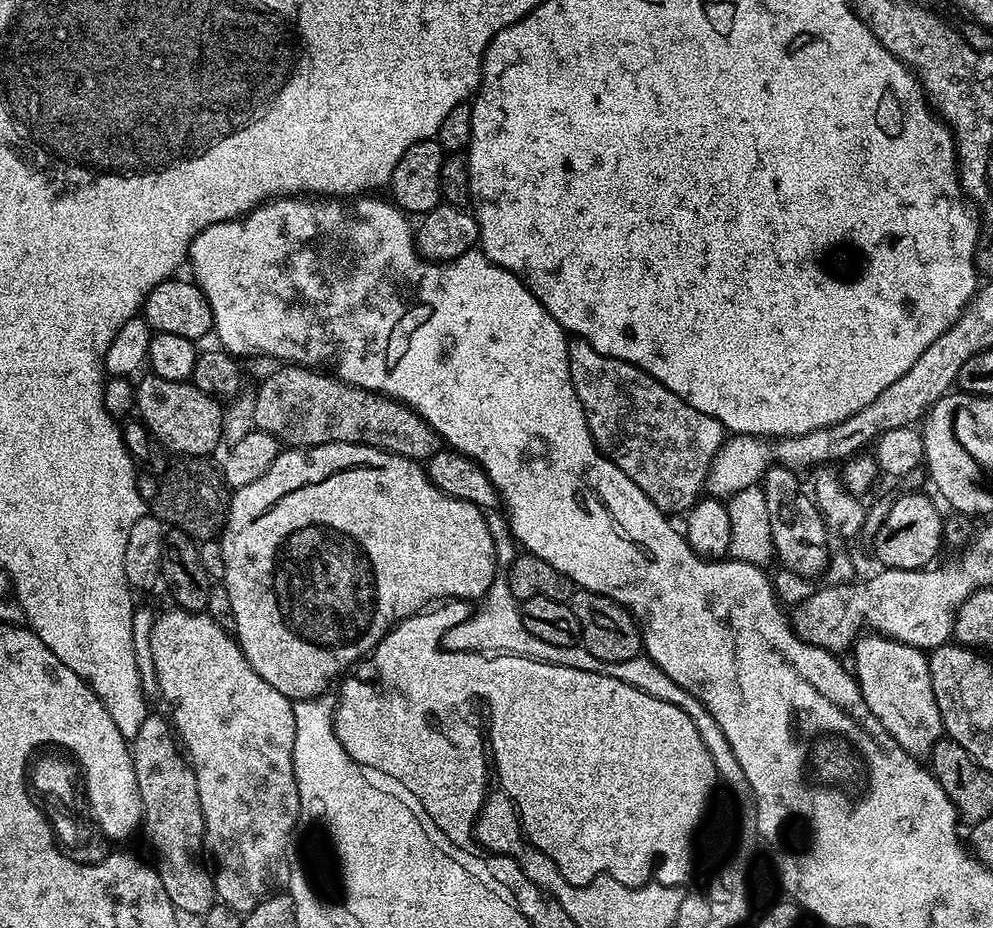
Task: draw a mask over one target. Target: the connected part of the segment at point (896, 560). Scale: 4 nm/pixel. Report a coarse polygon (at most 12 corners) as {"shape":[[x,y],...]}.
{"shape":[[920,492],[891,501],[874,537],[884,568],[927,568],[945,517]]}

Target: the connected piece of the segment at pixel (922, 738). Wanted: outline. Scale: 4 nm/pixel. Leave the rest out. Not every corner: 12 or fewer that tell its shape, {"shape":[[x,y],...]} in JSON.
{"shape":[[879,634],[851,649],[866,706],[917,758],[942,725],[921,649]]}

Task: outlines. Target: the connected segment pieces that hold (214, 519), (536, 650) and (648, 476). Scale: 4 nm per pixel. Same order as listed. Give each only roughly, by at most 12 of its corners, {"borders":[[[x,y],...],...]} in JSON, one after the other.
{"borders":[[[202,456],[176,458],[156,516],[193,540],[228,518],[230,489]],[[497,578],[473,616],[445,630],[451,652],[584,660],[552,652],[522,626],[507,579]],[[573,339],[596,447],[687,513],[724,425],[641,368]]]}

